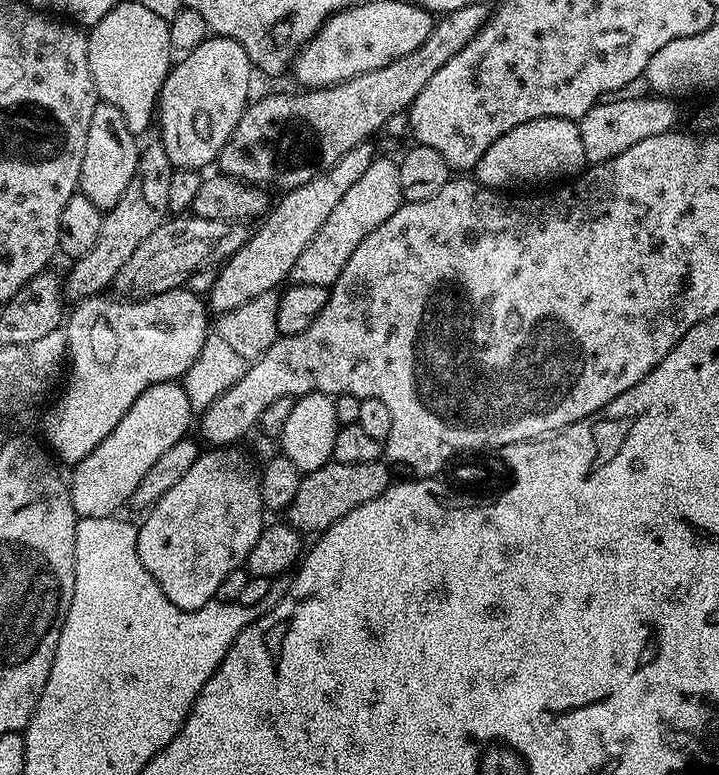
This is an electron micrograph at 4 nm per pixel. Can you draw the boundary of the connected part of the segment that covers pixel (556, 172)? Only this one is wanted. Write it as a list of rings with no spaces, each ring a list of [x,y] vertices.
[[[543,116],[537,120],[526,122],[522,126],[514,126],[506,134],[482,154],[482,158],[477,162],[474,169],[474,179],[476,183],[484,188],[493,190],[516,190],[519,184],[544,184],[547,180],[560,180],[556,182],[568,182],[585,171],[586,161],[582,150],[582,134],[580,125],[575,120],[566,118],[554,118],[553,116]]]

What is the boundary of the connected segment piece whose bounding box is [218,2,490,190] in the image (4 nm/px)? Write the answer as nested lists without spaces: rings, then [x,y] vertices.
[[[478,2],[474,6],[462,6],[462,10],[454,10],[453,12],[443,13],[433,23],[430,32],[430,38],[426,38],[426,42],[422,42],[422,46],[418,46],[418,50],[414,50],[410,54],[406,54],[402,58],[398,58],[394,62],[390,62],[390,66],[382,66],[378,70],[370,70],[363,72],[361,76],[355,76],[352,80],[343,80],[341,84],[332,84],[329,88],[314,88],[311,90],[296,90],[300,92],[272,92],[269,96],[264,96],[261,100],[253,99],[245,108],[242,118],[238,118],[238,126],[234,126],[234,130],[230,134],[230,138],[226,142],[226,146],[221,150],[218,157],[219,171],[225,176],[233,176],[235,180],[241,180],[247,184],[254,184],[258,188],[265,190],[273,190],[272,188],[280,188],[279,190],[287,190],[297,188],[306,182],[310,182],[310,178],[314,178],[319,172],[330,170],[338,162],[338,158],[342,158],[342,154],[346,154],[354,146],[371,141],[372,135],[376,131],[383,129],[390,122],[390,118],[394,118],[394,114],[399,112],[407,113],[411,109],[412,104],[418,98],[418,94],[422,94],[422,86],[426,86],[426,82],[430,82],[430,78],[434,78],[434,74],[438,70],[442,70],[442,66],[446,66],[446,62],[450,62],[450,58],[454,58],[454,54],[458,54],[466,47],[466,42],[470,42],[482,30],[482,26],[490,18],[490,8],[484,5],[484,2]]]

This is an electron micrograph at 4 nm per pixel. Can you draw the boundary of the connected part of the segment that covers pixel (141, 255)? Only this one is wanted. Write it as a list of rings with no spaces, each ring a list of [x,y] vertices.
[[[191,214],[169,218],[130,254],[130,262],[118,270],[114,288],[124,298],[147,298],[184,286],[187,280],[199,272],[207,272],[213,266],[223,265],[242,247],[250,235],[243,223],[231,220],[211,220]]]

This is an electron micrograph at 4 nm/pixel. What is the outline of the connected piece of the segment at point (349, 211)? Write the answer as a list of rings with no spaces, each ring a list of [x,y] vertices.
[[[373,159],[370,170],[366,170],[366,174],[362,174],[362,178],[358,178],[350,190],[346,190],[346,194],[338,201],[338,206],[334,206],[330,218],[322,222],[322,230],[318,230],[310,246],[302,250],[302,258],[298,258],[292,267],[291,279],[297,284],[317,284],[323,288],[335,284],[346,262],[350,262],[350,254],[354,254],[354,250],[358,250],[358,246],[362,246],[368,235],[378,230],[378,226],[382,226],[390,214],[397,212],[401,203],[399,163],[395,159]]]

